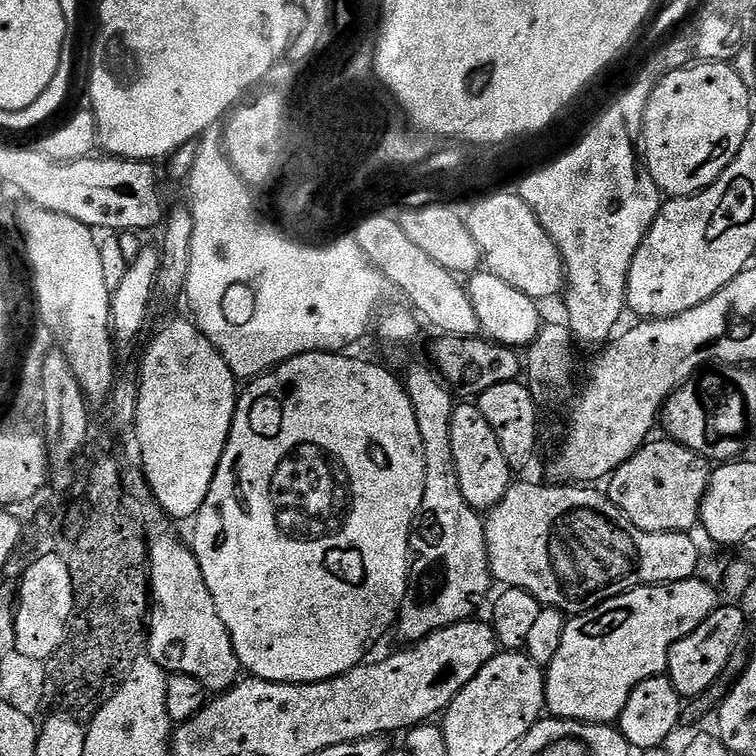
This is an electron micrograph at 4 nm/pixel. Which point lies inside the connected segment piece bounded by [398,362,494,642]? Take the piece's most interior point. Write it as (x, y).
(449, 573)

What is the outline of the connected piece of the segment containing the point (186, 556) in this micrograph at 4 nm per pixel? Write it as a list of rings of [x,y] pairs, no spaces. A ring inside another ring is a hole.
[[[172,532],[151,533],[148,546],[150,561],[150,596],[154,607],[150,612],[150,631],[146,636],[146,652],[165,673],[181,672],[190,674],[202,682],[209,693],[223,694],[241,679],[240,659],[232,645],[230,634],[214,606],[214,598],[204,581],[196,553]]]

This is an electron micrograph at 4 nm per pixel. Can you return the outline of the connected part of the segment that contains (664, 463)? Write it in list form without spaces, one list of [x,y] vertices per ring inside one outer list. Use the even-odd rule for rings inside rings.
[[[653,439],[645,444],[621,468],[617,468],[607,481],[609,484],[608,488],[606,487],[606,495],[624,511],[626,518],[630,518],[630,522],[634,522],[634,526],[638,526],[642,530],[691,533],[692,527],[700,524],[700,507],[708,489],[710,464],[705,457],[690,451],[686,446],[677,444],[675,440],[663,439]]]

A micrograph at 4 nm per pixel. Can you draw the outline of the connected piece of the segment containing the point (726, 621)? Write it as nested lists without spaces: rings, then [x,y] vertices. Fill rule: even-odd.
[[[725,603],[716,608],[702,626],[698,626],[686,638],[674,642],[668,655],[668,671],[674,690],[678,690],[681,698],[699,698],[717,683],[721,675],[727,673],[728,663],[741,647],[740,639],[744,636],[744,612],[734,605]]]

